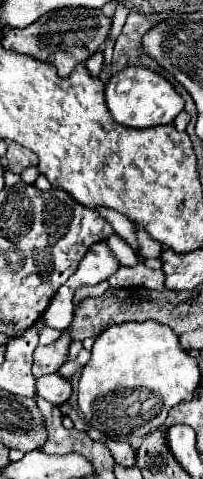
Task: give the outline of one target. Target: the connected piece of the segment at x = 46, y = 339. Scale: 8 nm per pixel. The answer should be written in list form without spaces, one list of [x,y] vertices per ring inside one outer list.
[[[38,319],[38,323],[34,323],[38,329],[40,329],[40,345],[50,345],[54,343],[58,337],[60,337],[60,331],[58,329],[52,329],[46,319]]]

